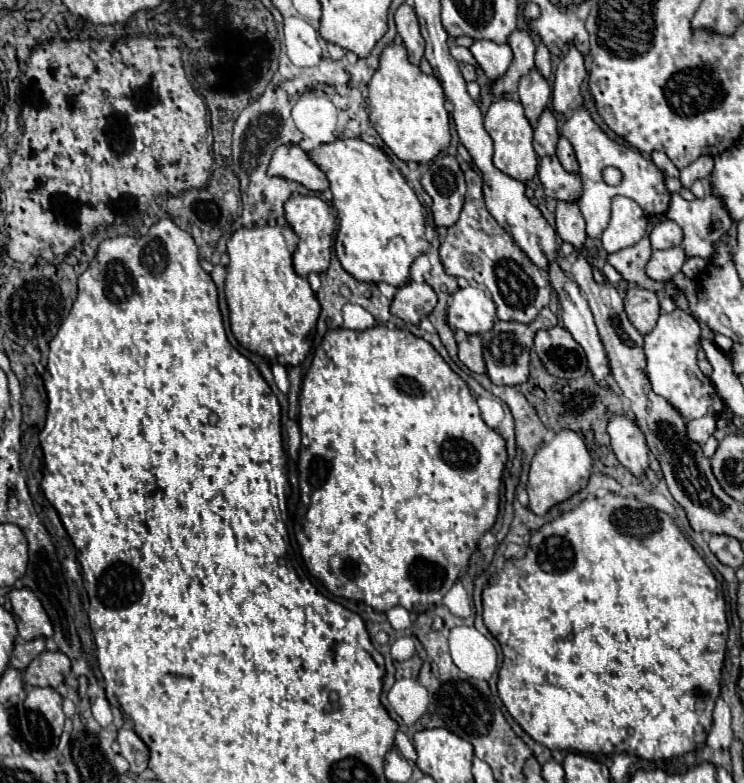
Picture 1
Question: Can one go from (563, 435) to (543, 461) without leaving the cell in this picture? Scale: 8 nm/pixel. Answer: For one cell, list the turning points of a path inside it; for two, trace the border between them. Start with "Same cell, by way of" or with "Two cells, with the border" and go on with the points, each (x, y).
Same cell, by way of (556, 465)

